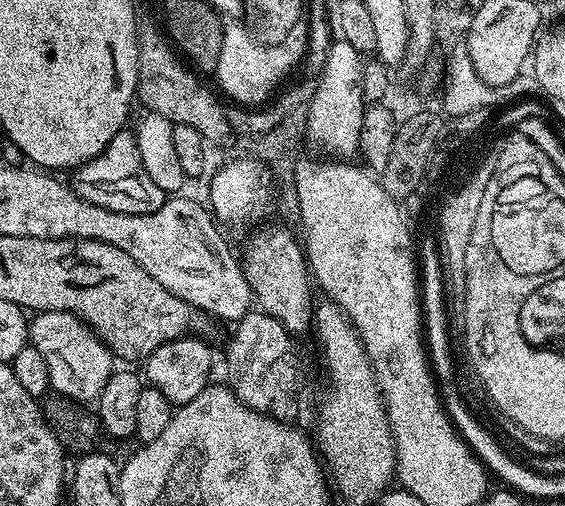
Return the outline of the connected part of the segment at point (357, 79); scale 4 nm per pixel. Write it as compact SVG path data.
M334 39L331 50L327 50L327 66L323 66L321 79L313 88L313 99L307 105L307 132L321 144L330 144L336 155L353 158L358 155L359 130L363 130L363 114L366 102L363 98L362 53L351 46L351 42Z

